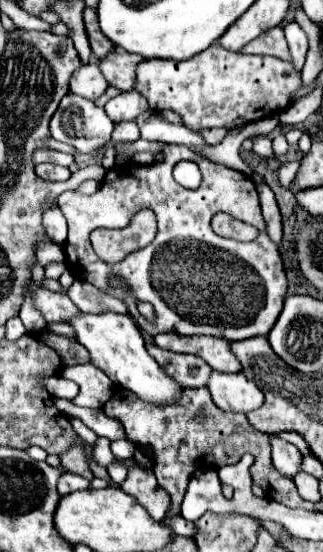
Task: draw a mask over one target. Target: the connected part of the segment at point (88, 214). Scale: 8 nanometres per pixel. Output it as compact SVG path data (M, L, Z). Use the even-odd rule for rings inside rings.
M167 144L161 154L163 162L149 166L137 166L133 162L113 166L101 180L99 190L91 196L67 190L57 198L69 224L67 254L73 254L81 268L81 276L89 284L121 298L129 308L129 316L151 336L175 332L179 336L215 336L233 342L269 334L283 308L287 278L281 254L265 234L255 182L243 172L201 158L183 146ZM181 160L199 164L203 174L199 188L189 190L175 182L173 168ZM143 208L153 210L157 216L159 232L155 240L149 246L131 252L119 264L103 262L89 244L89 232L95 228L125 228ZM217 212L233 214L233 218L255 226L259 236L251 242L217 236L209 226ZM111 276L125 282L127 290L111 286ZM137 302L153 304L157 314L155 324L149 324L137 312Z

